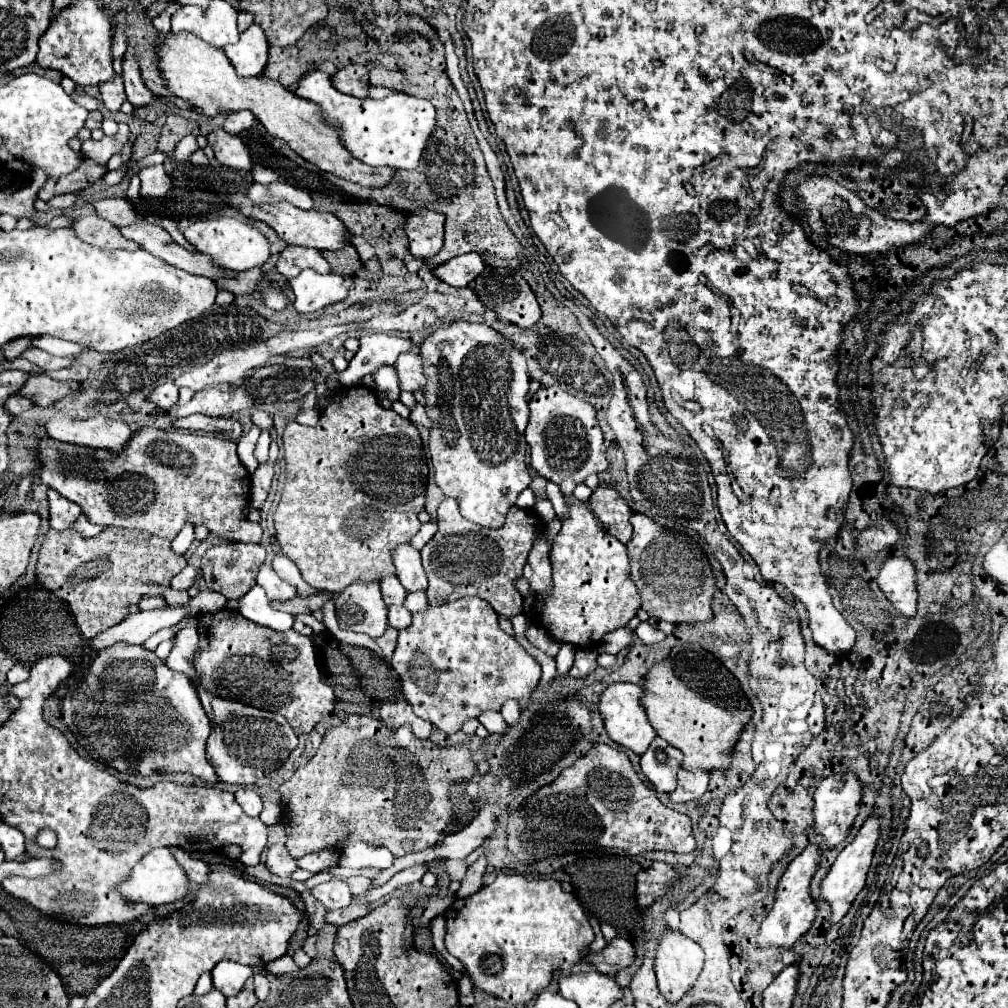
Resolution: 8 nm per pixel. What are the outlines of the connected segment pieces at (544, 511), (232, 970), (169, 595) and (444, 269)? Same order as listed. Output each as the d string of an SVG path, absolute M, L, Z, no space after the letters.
M537 500L535 506L533 506L533 512L543 520L543 522L549 522L553 520L553 504L549 500Z
M219 962L213 970L213 986L219 988L225 996L235 996L237 992L241 992L245 980L249 976L253 976L253 968L245 966L245 964L237 964L237 962Z
M165 588L163 598L167 600L167 604L173 604L173 606L189 602L189 594L185 590L175 590L175 588Z
M469 252L469 254L451 258L449 262L437 266L433 270L433 276L437 276L441 282L447 282L449 286L463 288L469 282L473 282L483 268L485 268L483 258L475 252Z

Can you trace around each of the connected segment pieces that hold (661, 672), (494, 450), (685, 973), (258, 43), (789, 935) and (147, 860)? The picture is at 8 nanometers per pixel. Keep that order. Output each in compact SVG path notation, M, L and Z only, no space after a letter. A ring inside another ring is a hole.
M685 642L681 646L675 646L665 660L655 662L643 680L645 680L645 686L643 686L641 706L647 712L649 724L663 740L667 740L671 746L683 752L685 756L683 768L705 770L705 772L729 768L731 750L741 734L741 728L751 718L749 700L743 694L739 682L733 678L733 674L711 652L705 652L699 644Z
M461 318L439 326L431 336L423 338L417 346L417 354L421 356L423 372L427 376L423 396L431 420L429 450L435 466L435 482L445 496L457 500L463 518L483 528L501 528L517 494L531 484L531 474L525 464L525 426L529 420L527 392L531 382L527 360L523 352L495 328Z
M669 930L669 934L659 936L653 966L659 990L667 1000L677 1002L691 988L701 972L695 968L703 966L701 958L703 948L697 942L689 942L685 934ZM689 944L695 946L695 952L689 952Z
M251 24L245 32L241 32L237 44L223 48L239 76L259 76L267 64L267 50L265 34L257 24Z
M809 844L797 858L791 860L787 870L779 878L777 888L775 888L775 902L773 902L769 914L763 918L759 932L757 932L757 938L755 938L759 948L769 948L769 946L791 948L797 942L797 938L803 936L809 930L809 926L813 924L817 908L815 908L815 902L811 900L811 894L809 894L809 882L819 866L819 858L821 858L819 852L821 850L817 844Z
M155 848L147 852L131 870L131 874L121 880L117 886L117 892L125 902L143 902L143 904L169 904L187 894L187 876L183 868L175 862L173 854L167 848Z

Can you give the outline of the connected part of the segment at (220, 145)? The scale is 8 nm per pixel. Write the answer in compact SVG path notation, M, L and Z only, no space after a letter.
M217 130L217 132L211 132L207 138L209 138L209 146L215 150L215 156L223 166L229 166L235 170L253 168L249 152L239 136L227 134L225 130Z

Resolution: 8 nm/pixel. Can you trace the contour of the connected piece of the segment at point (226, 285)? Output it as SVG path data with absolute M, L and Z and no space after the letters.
M253 268L253 270L247 270L247 272L241 272L239 278L235 280L217 280L217 288L219 290L225 290L225 292L231 292L235 296L243 296L243 294L249 294L255 290L255 284L259 282L261 278L261 268Z

